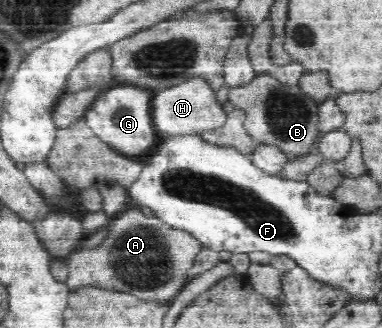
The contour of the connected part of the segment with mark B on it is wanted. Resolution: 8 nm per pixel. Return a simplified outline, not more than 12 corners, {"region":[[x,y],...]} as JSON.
{"region":[[258,74],[229,88],[259,145],[316,151],[320,102],[299,83]]}

